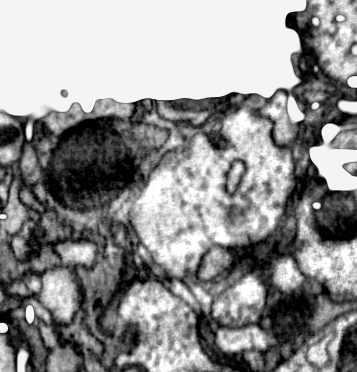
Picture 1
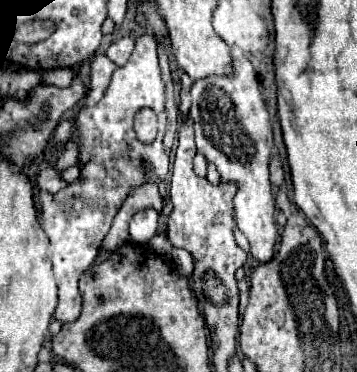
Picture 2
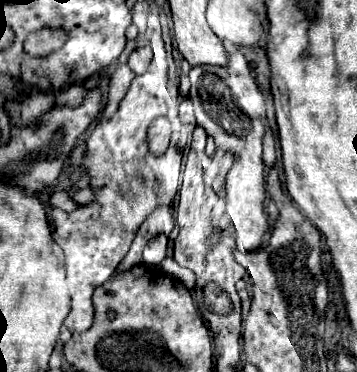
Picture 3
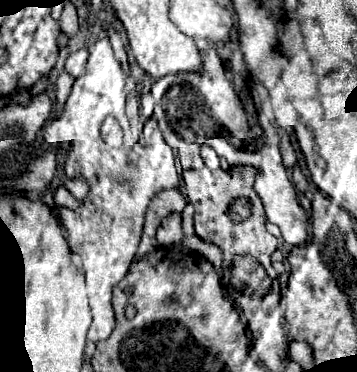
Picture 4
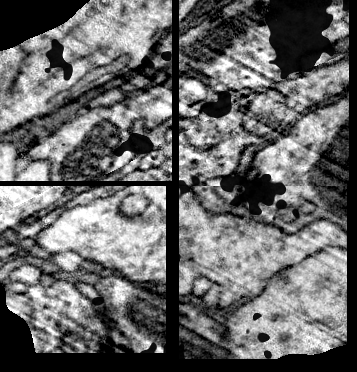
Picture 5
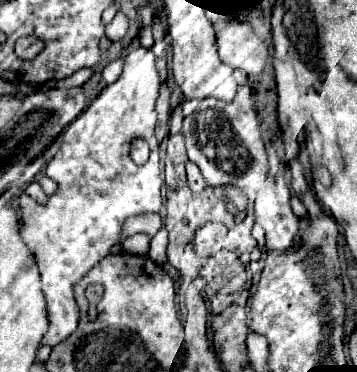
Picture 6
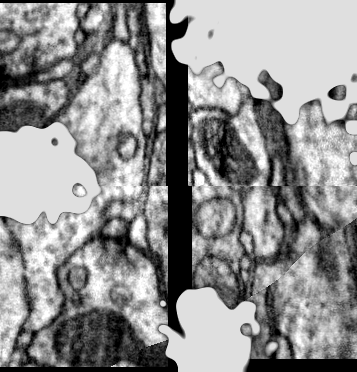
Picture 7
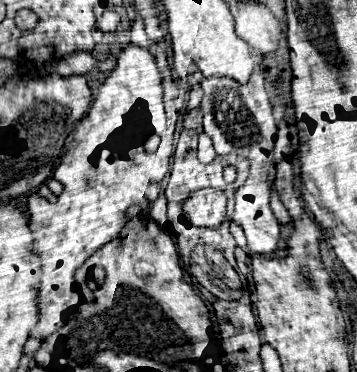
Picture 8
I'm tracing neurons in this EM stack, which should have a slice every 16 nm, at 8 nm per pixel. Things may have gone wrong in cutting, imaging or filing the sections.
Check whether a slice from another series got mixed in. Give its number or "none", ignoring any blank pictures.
1

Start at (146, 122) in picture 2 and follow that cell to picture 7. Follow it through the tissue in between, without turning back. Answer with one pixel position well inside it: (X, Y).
(127, 147)

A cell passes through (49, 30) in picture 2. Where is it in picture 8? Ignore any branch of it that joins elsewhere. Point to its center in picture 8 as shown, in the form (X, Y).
(24, 20)

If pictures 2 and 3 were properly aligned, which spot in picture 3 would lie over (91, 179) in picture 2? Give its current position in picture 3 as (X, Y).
(108, 203)

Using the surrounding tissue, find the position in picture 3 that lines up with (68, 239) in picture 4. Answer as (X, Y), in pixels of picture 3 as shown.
(52, 232)

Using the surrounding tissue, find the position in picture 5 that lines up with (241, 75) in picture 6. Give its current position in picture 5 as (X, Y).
(21, 160)

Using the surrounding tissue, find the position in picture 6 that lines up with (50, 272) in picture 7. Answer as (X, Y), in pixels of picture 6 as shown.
(67, 286)

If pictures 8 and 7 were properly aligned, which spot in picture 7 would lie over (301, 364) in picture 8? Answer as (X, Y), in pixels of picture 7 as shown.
(314, 353)

